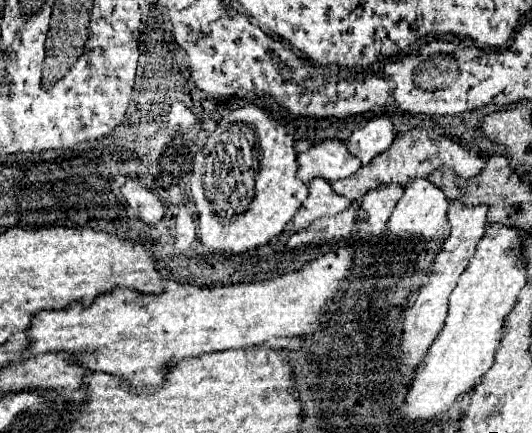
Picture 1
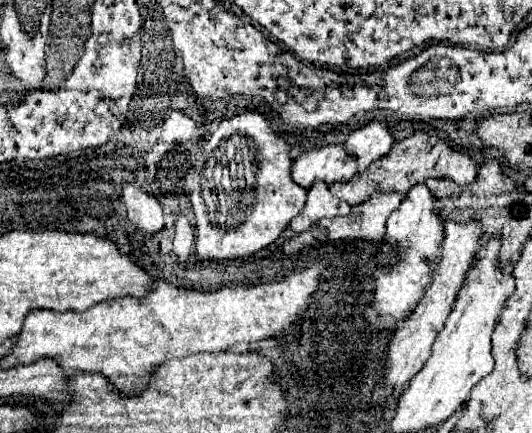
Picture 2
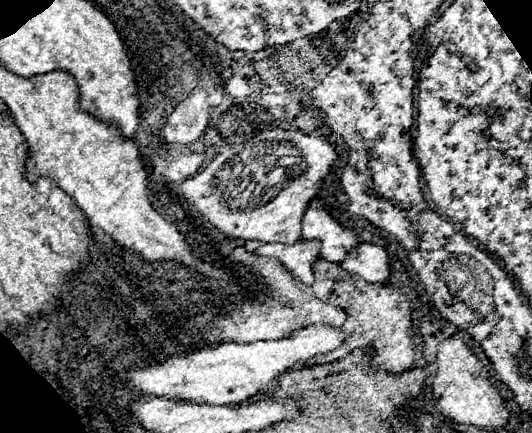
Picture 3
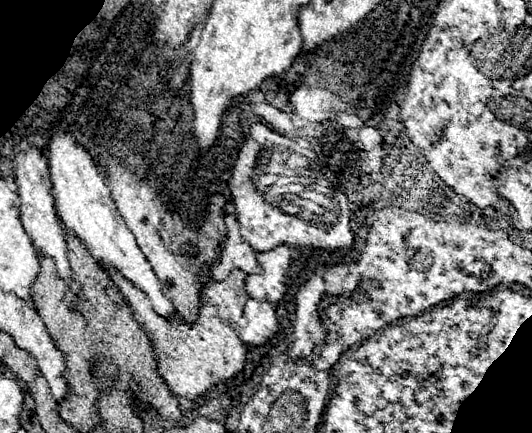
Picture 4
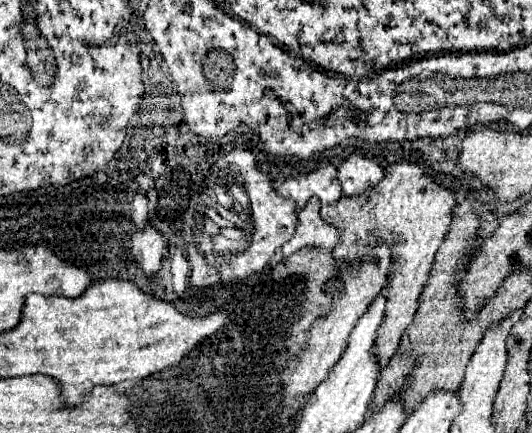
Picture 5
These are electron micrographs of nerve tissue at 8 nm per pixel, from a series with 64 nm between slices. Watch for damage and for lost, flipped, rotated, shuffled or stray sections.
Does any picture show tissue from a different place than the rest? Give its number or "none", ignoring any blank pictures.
none

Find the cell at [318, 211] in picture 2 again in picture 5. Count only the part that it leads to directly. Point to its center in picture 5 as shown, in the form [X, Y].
[312, 232]

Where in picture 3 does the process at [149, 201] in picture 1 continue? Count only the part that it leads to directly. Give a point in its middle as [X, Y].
[188, 122]

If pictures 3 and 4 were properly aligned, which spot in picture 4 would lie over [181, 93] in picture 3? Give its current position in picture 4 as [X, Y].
[347, 90]

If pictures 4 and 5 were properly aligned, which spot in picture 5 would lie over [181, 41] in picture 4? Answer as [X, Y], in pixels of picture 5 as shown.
[165, 383]

